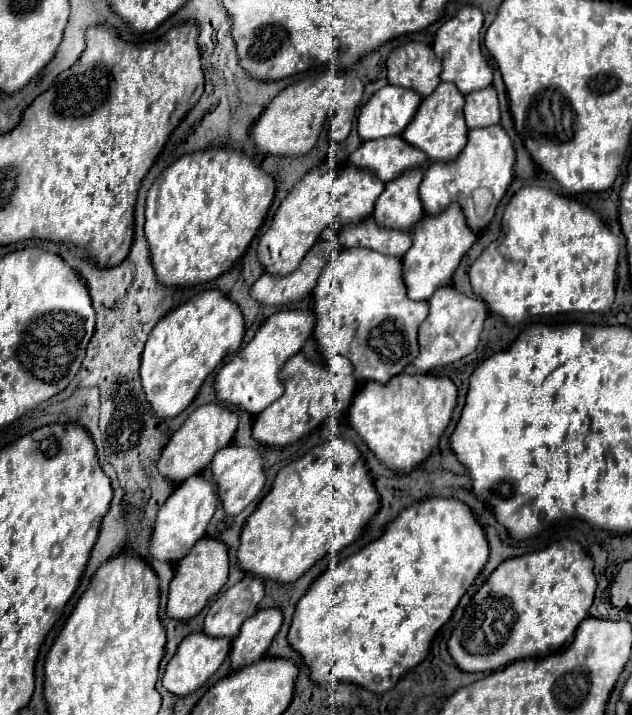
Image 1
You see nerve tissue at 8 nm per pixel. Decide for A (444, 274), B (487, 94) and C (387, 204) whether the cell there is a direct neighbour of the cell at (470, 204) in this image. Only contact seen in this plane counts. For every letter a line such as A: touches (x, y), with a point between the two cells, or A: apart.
A: touches (463, 214)
B: touches (484, 127)
C: touches (418, 193)

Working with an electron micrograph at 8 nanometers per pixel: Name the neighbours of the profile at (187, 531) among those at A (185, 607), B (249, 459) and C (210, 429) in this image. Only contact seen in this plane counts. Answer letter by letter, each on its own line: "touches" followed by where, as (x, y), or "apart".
A: touches (190, 550)
B: touches (216, 492)
C: touches (188, 478)

